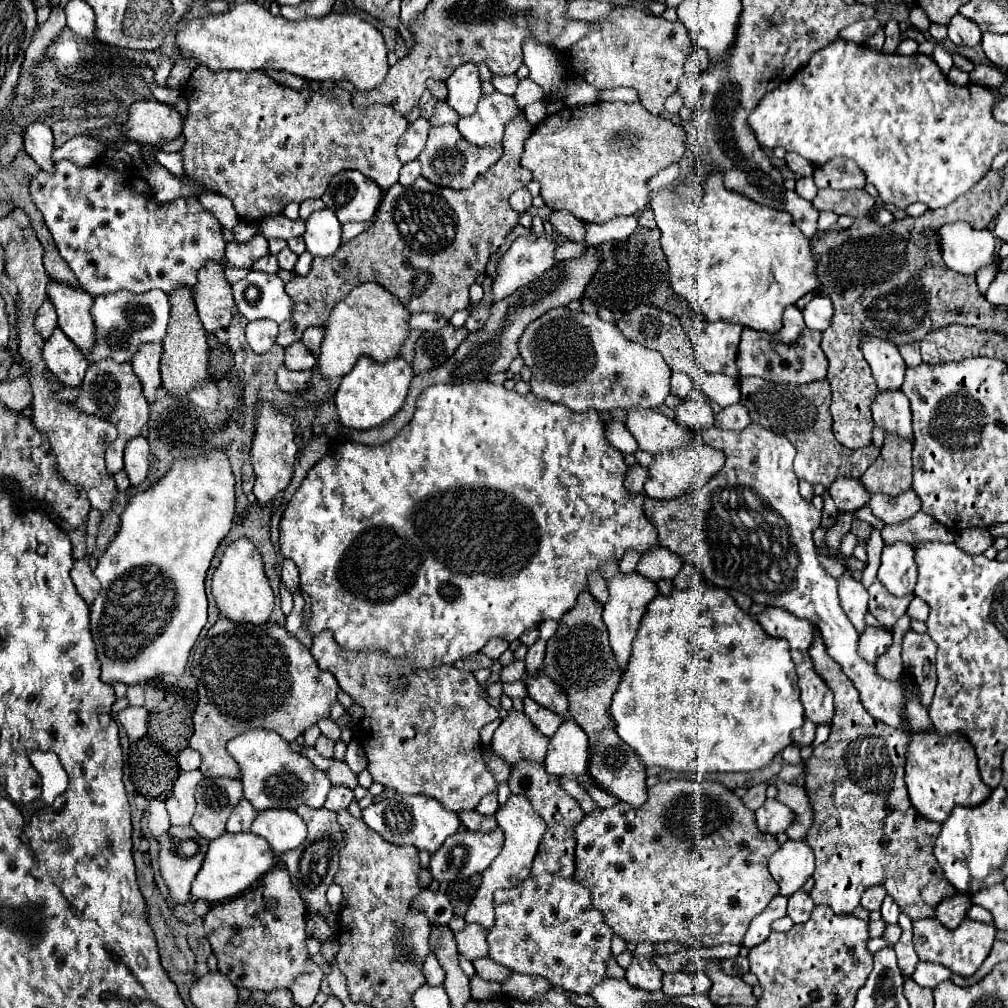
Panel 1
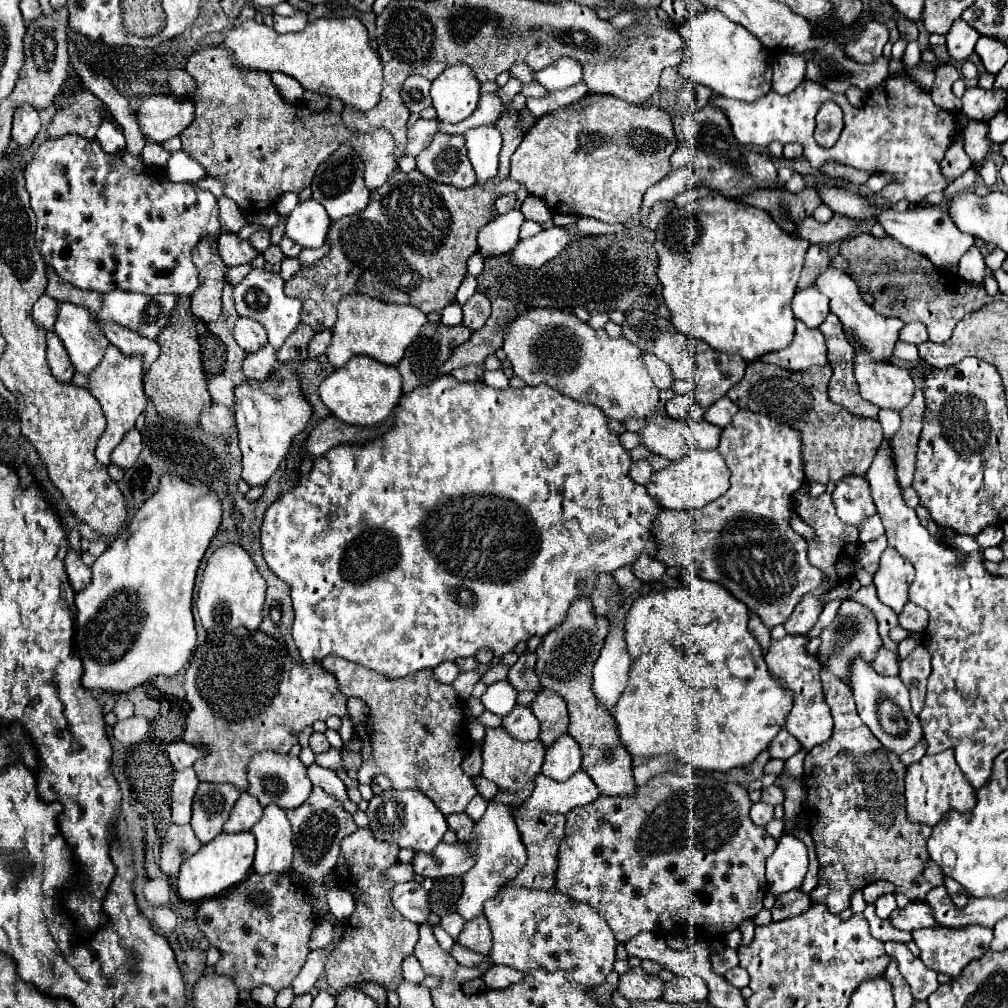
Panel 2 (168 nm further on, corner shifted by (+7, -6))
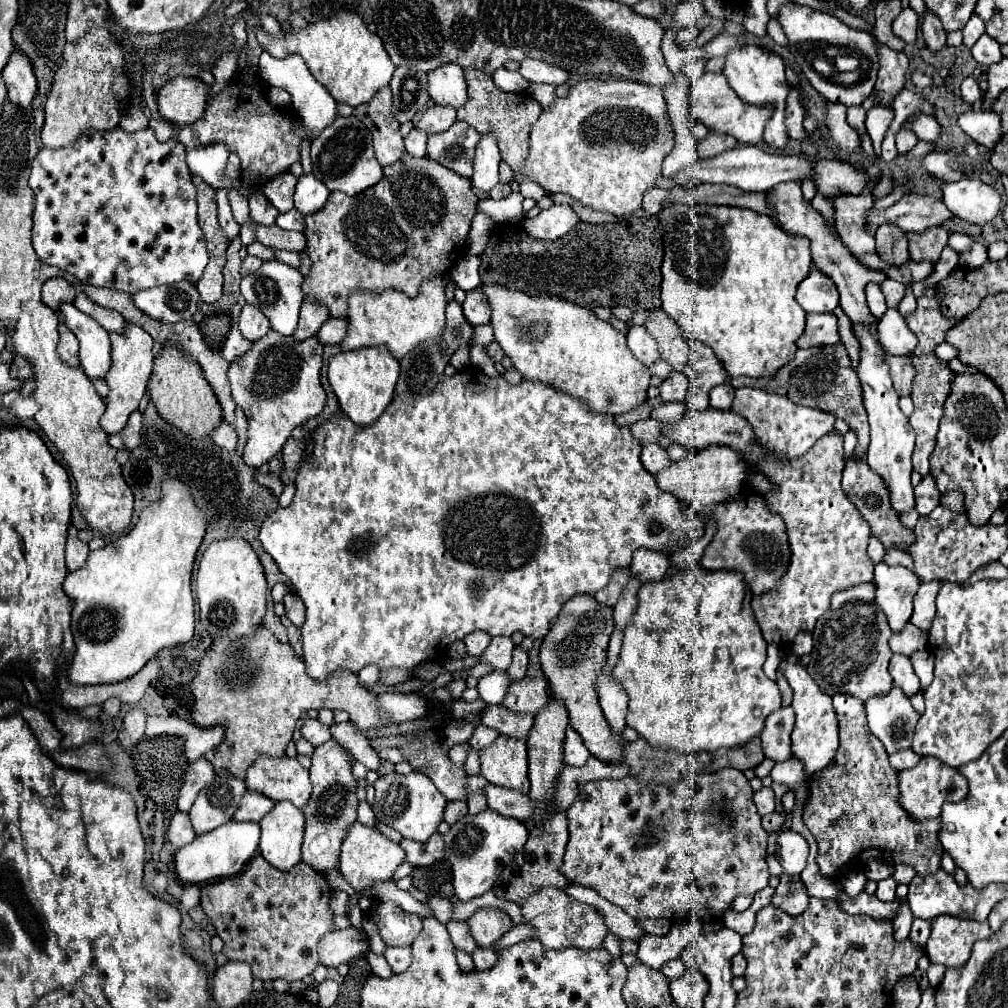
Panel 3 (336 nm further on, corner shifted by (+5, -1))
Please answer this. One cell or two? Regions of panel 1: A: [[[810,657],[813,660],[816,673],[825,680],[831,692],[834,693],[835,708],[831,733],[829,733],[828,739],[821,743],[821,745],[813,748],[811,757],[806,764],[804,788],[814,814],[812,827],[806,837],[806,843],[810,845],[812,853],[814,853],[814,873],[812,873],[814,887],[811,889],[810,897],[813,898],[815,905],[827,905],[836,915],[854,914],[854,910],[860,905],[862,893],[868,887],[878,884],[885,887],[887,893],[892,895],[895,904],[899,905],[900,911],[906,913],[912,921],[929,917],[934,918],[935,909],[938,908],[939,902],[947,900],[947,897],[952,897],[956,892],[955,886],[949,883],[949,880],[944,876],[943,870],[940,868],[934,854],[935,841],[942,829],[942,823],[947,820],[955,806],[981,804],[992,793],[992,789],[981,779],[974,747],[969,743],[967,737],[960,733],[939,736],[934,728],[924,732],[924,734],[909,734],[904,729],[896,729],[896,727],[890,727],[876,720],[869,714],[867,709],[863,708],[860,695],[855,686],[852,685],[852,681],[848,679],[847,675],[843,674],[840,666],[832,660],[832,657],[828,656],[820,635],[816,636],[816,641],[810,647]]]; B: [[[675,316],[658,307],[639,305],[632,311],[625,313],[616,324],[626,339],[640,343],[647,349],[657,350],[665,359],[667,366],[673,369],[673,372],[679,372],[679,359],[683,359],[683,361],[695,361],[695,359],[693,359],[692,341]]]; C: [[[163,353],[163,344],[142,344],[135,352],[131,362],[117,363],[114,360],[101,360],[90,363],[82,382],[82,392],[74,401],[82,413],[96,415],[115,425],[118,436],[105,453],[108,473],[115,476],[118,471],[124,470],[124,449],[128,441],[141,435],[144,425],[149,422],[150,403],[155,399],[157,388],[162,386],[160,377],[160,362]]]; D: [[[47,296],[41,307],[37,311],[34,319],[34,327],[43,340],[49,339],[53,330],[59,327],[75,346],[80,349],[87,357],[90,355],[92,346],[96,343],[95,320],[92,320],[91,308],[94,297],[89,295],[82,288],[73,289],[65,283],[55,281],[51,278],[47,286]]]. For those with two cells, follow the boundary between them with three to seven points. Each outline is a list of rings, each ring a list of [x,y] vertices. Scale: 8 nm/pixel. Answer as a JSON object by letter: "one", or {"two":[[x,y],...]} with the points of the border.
{"A":{"two":[[910,734],[904,774],[910,804],[928,820],[941,824]]},"B":"one","C":{"two":[[131,362],[132,371],[140,381],[144,398],[149,403]]},"D":{"two":[[48,297],[56,312],[58,326]]}}

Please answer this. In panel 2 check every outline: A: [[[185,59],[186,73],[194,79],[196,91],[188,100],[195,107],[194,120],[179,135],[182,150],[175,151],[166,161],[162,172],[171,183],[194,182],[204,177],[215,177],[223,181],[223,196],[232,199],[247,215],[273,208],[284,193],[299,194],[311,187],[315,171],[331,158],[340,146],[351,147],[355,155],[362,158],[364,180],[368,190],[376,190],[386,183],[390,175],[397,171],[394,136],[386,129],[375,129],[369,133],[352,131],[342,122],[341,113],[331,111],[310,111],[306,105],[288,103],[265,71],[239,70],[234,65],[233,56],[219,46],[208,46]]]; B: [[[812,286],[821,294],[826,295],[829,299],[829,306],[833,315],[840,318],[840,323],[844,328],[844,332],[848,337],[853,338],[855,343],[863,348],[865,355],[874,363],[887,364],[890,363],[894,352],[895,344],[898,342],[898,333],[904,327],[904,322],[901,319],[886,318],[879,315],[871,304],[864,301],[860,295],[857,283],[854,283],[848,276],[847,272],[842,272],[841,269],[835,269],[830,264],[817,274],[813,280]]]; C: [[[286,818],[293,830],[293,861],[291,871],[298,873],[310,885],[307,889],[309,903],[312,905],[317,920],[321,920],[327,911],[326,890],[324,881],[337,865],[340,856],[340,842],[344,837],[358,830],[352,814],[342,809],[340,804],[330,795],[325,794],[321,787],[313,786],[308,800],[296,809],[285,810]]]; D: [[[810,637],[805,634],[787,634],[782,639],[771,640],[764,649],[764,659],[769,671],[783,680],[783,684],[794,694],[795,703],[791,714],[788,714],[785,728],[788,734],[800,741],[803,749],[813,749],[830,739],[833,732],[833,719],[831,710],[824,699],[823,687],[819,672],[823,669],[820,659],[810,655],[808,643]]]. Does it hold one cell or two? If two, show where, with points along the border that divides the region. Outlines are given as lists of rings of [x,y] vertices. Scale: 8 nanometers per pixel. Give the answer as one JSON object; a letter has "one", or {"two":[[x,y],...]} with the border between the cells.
{"A":{"two":[[182,150],[185,150],[205,170],[207,175]]},"B":"one","C":"one","D":"one"}

